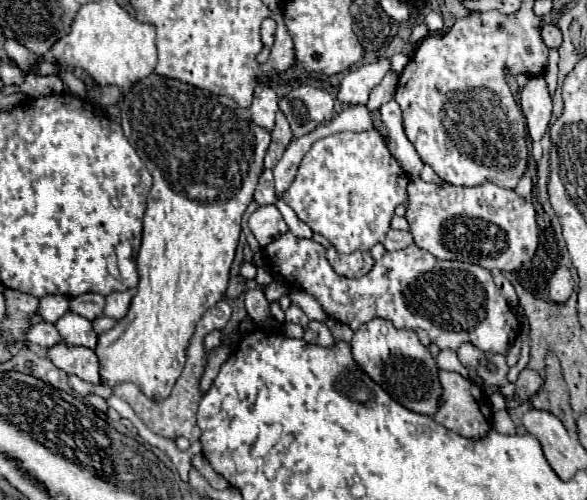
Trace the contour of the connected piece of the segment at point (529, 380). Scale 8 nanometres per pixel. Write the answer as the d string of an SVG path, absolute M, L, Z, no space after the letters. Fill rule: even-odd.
M525 368L525 370L519 374L517 382L515 382L515 394L517 394L521 400L531 400L531 398L541 390L541 384L543 384L541 376L539 376L537 372Z

